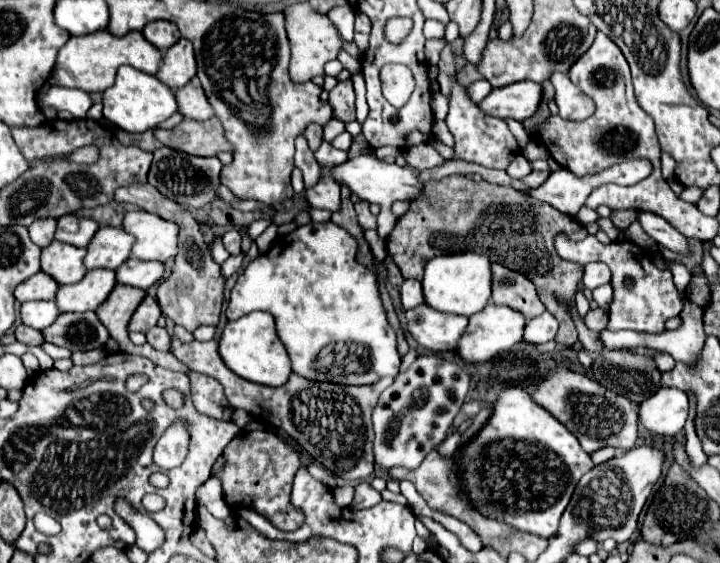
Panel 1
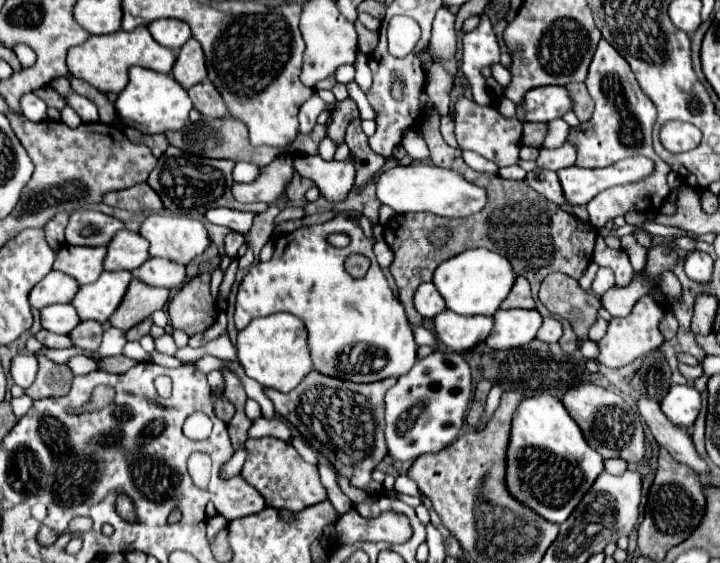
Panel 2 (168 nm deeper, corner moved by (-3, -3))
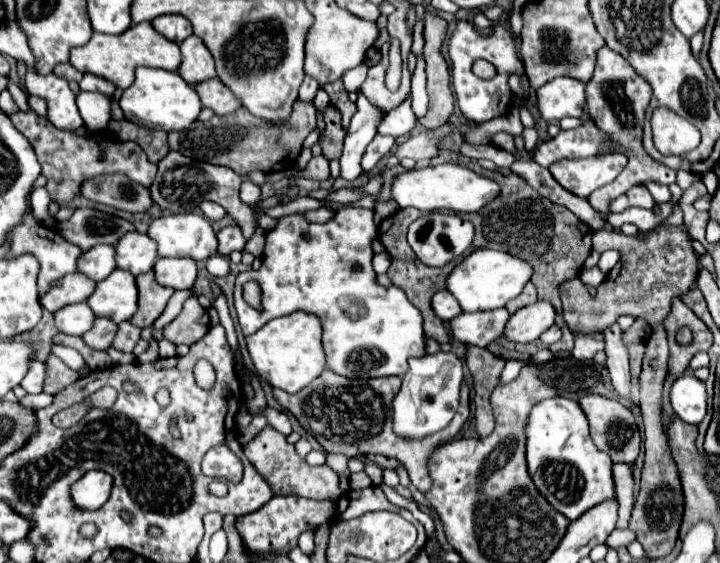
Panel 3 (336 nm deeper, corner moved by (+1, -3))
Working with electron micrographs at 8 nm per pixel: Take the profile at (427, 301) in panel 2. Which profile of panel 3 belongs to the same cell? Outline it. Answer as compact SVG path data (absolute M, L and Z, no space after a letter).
M441 289L431 297L431 307L437 313L437 317L443 321L449 321L453 315L461 313L461 307L457 307L455 297L447 289Z

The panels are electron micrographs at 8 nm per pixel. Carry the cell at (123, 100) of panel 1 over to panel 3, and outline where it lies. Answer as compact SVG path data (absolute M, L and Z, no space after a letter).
M137 67L135 81L131 87L123 91L119 105L127 121L133 121L147 129L165 129L165 131L187 129L203 109L195 89L189 83L185 83L177 71L151 69L151 67Z

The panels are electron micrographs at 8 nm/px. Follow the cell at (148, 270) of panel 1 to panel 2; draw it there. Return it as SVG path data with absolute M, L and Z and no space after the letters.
M149 259L145 265L133 271L133 277L145 281L151 287L177 289L185 281L185 265L177 265L175 261L165 259Z

